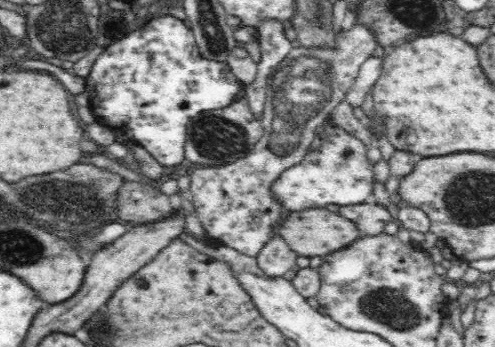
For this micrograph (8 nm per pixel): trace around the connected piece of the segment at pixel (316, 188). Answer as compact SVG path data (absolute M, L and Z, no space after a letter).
M328 124L321 133L323 147L307 153L304 159L280 174L273 184L273 193L285 209L300 212L305 208L323 208L327 204L349 206L372 199L374 187L373 162L367 159L368 147L341 127Z

